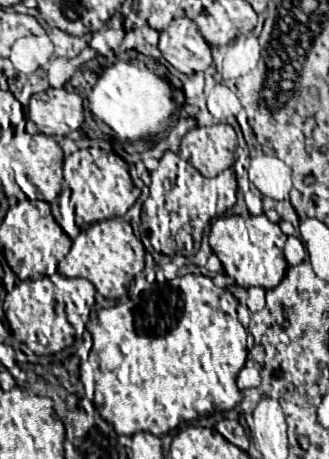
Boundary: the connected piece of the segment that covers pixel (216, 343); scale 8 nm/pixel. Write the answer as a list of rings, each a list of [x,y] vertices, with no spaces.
[[[184,275],[184,277],[176,277],[172,281],[166,281],[158,291],[152,291],[150,299],[146,299],[146,301],[140,301],[140,303],[128,301],[128,303],[120,303],[120,305],[110,307],[110,309],[100,309],[98,311],[98,327],[94,327],[94,330],[91,332],[93,346],[90,351],[90,359],[81,363],[79,369],[79,377],[84,385],[85,397],[92,400],[94,407],[102,415],[102,419],[106,419],[116,429],[118,435],[134,435],[138,431],[148,431],[148,433],[160,437],[160,435],[170,433],[172,429],[176,429],[178,425],[182,425],[186,421],[194,421],[194,419],[198,419],[202,415],[210,415],[214,411],[234,409],[240,403],[240,399],[242,399],[242,393],[236,387],[236,375],[244,367],[246,353],[248,353],[246,351],[246,329],[238,321],[236,305],[238,305],[238,299],[230,291],[216,287],[210,277],[204,277],[204,275]]]

